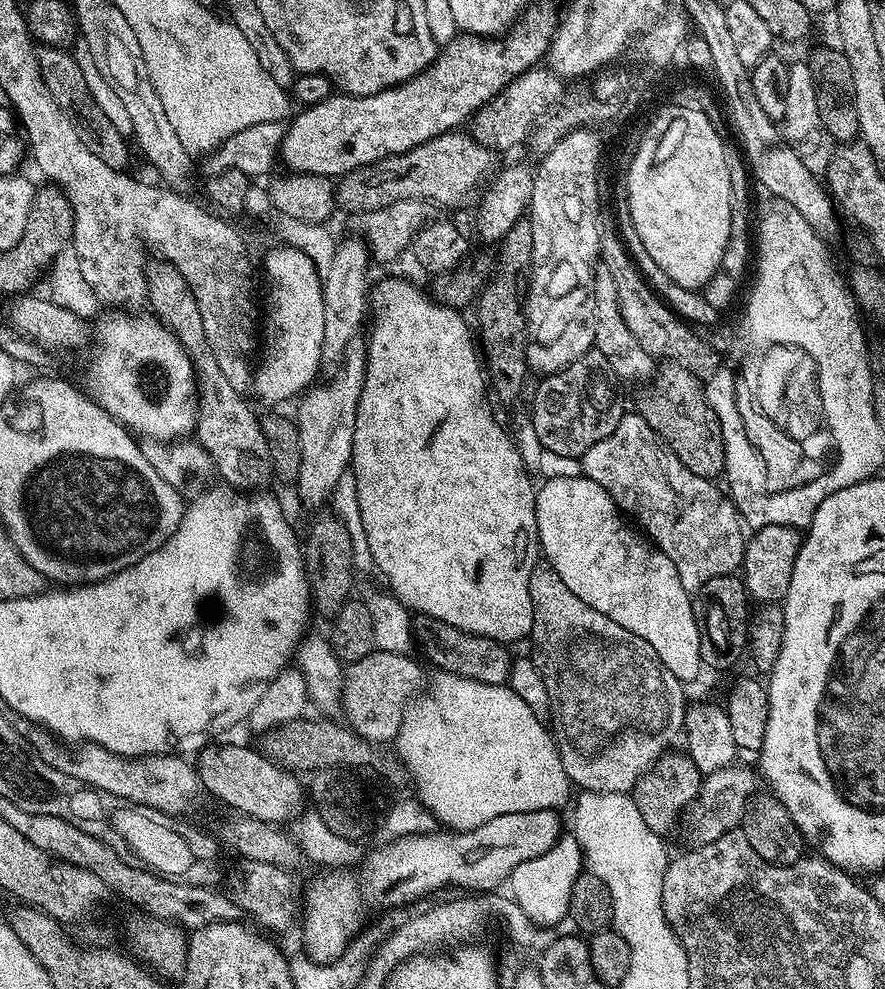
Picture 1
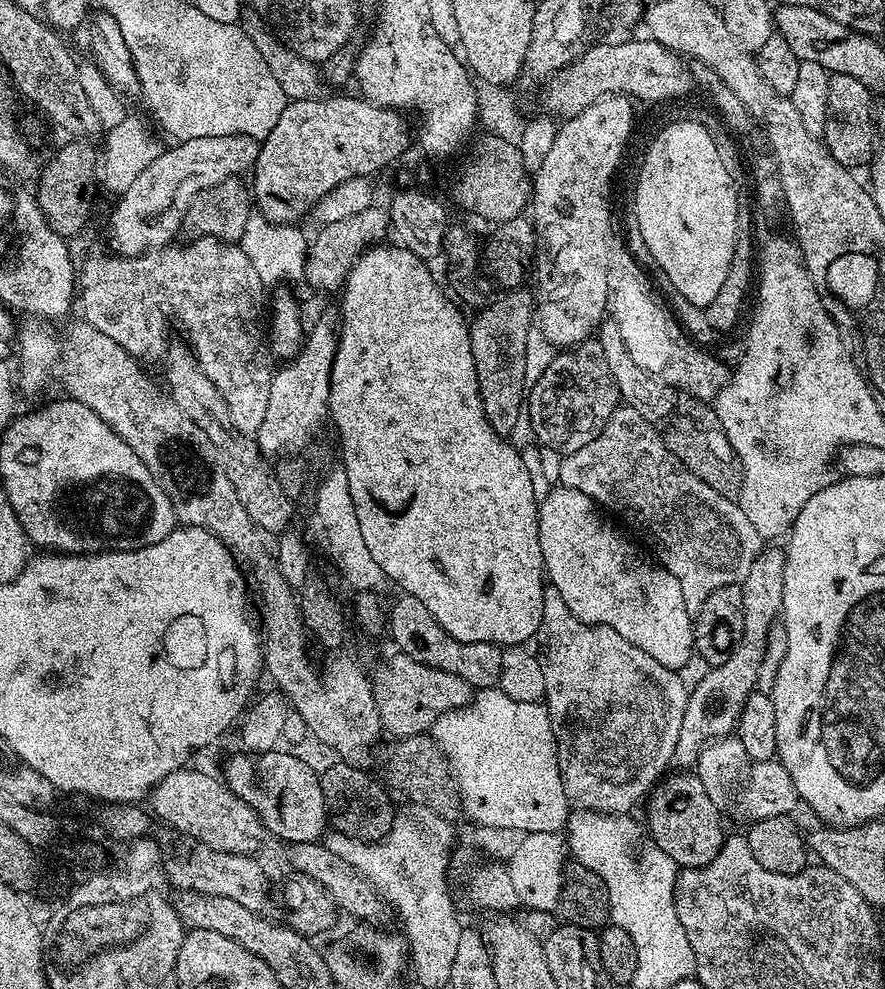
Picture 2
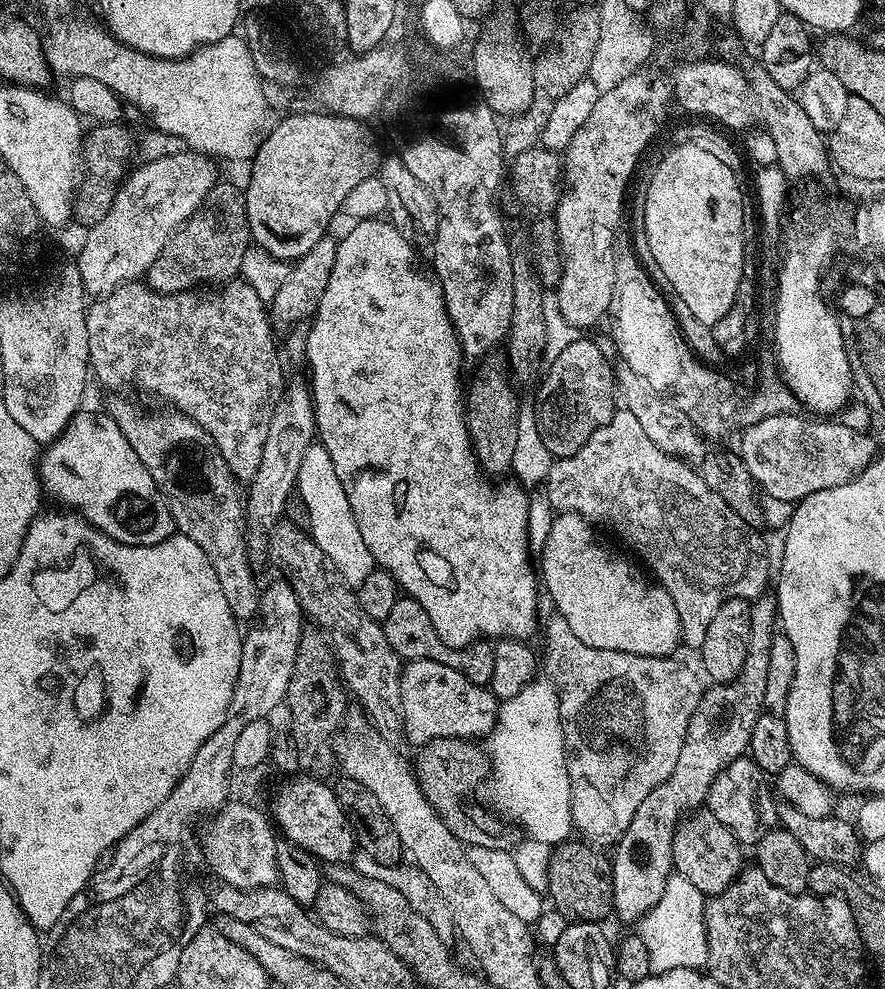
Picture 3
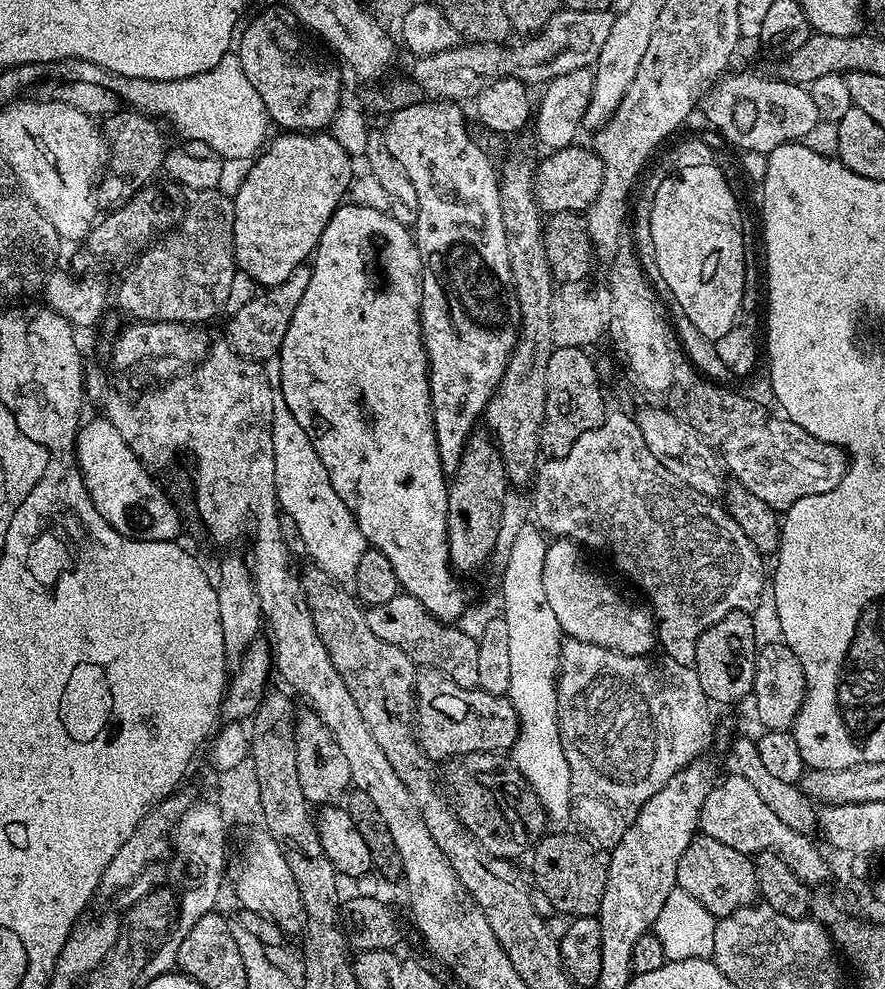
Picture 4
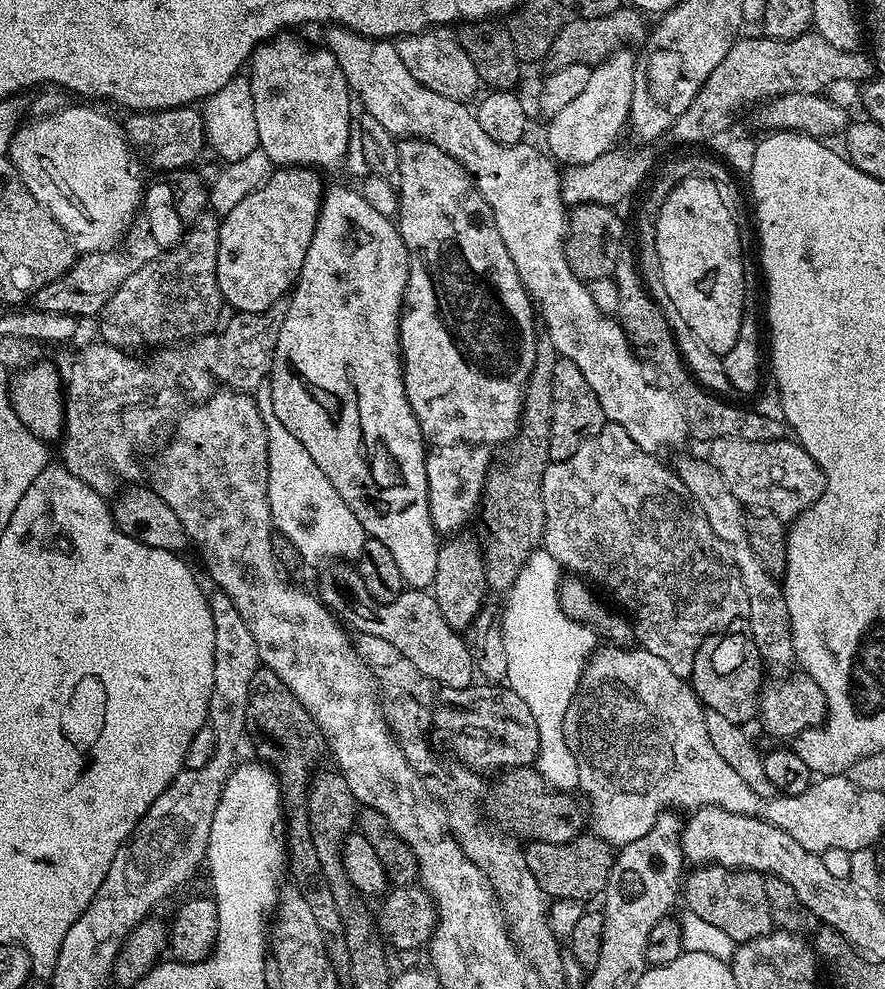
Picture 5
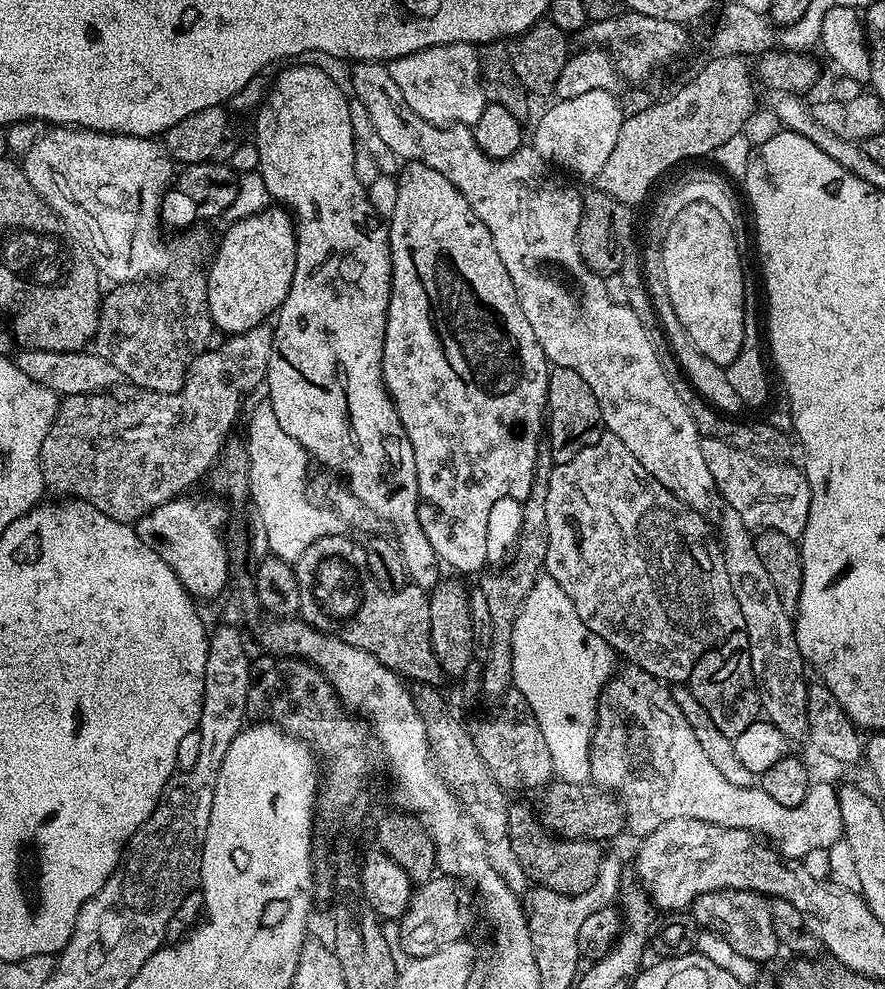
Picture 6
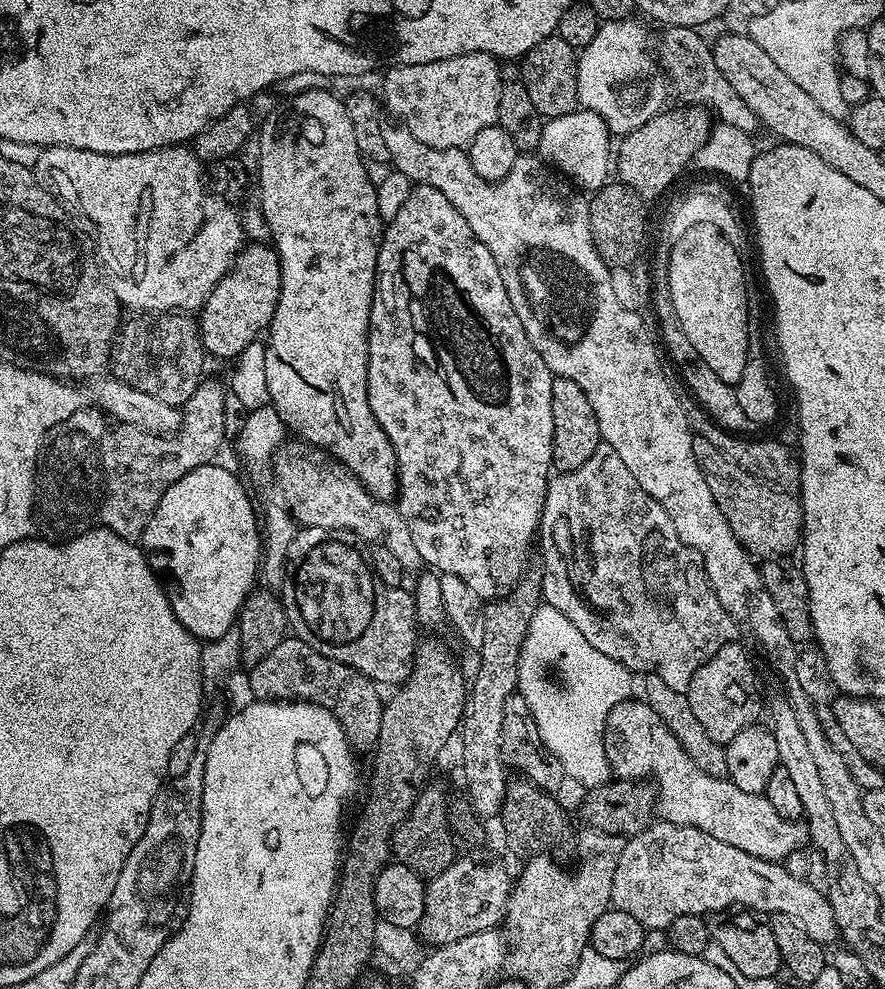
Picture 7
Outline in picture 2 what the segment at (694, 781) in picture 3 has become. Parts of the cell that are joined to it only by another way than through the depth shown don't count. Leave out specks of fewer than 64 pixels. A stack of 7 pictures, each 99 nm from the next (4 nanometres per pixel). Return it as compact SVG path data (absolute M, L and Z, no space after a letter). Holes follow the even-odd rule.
M776 546L765 547L758 554L758 558L754 558L754 566L750 566L750 574L746 574L746 578L744 579L743 584L740 585L740 589L742 590L742 618L744 619L744 632L742 635L740 635L740 641L736 643L736 648L730 654L730 658L726 662L709 667L707 669L708 673L706 673L705 676L702 677L696 685L694 683L691 685L688 694L688 701L686 702L686 714L682 714L682 730L678 734L678 742L674 746L674 754L672 755L672 764L675 765L675 767L678 766L677 769L691 769L698 762L698 758L702 754L702 750L704 748L708 747L708 745L711 744L713 740L719 740L729 735L729 733L735 729L736 724L740 720L742 710L746 706L746 698L750 698L750 694L757 691L756 683L758 682L758 670L762 670L762 657L766 655L766 638L770 634L770 626L774 621L781 619L782 613L784 611L784 607L782 606L782 598L784 597L784 591L786 590L786 558L784 557L785 549L783 547L772 547Z

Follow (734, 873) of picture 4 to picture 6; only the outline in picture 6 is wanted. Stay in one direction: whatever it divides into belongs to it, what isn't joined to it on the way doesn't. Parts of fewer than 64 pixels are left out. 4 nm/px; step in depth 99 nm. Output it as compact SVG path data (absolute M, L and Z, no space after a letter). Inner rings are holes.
M729 888L707 892L693 902L690 911L703 931L726 938L726 942L730 942L730 946L734 946L734 950L746 958L763 962L774 959L776 951L781 951L780 939L774 934L772 905L769 897L761 896L759 892Z

